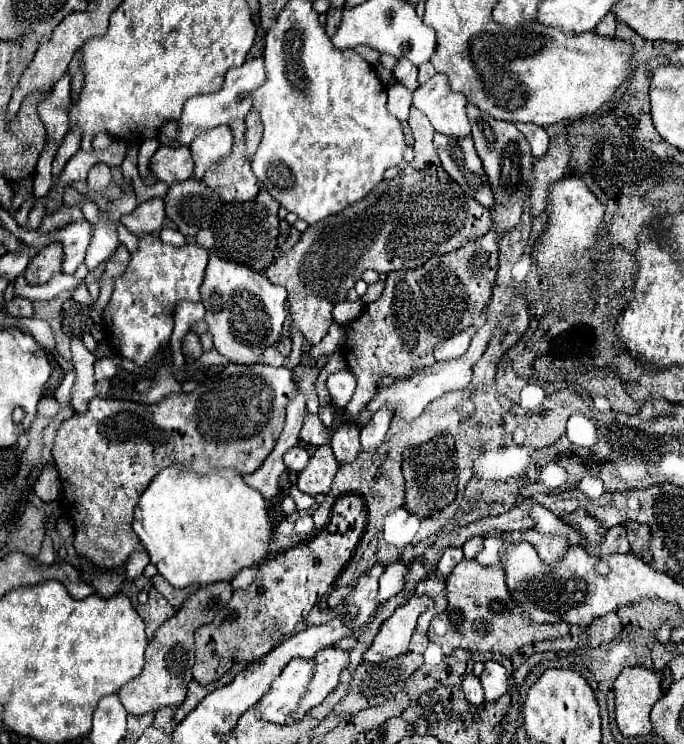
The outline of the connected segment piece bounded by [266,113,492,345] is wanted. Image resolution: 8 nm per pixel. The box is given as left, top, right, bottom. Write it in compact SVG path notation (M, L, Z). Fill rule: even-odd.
M410 113L408 125L414 135L414 161L408 163L408 167L396 179L382 181L366 199L362 199L362 203L354 203L354 207L348 207L342 211L342 215L332 215L330 219L322 219L320 223L310 225L288 253L266 269L266 277L272 283L286 287L292 323L302 331L310 345L318 345L326 337L330 325L334 323L334 305L346 301L348 291L366 269L374 269L380 275L418 269L428 259L452 253L490 231L490 209L466 197L464 191L442 169L438 153L432 145L434 129L428 117L422 113Z

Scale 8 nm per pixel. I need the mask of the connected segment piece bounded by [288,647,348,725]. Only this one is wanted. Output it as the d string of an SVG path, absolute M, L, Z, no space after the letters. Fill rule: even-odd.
M326 647L314 655L314 663L316 665L314 665L312 679L300 699L300 705L290 715L288 725L300 721L312 707L320 705L326 699L326 695L338 685L338 675L348 665L348 653L336 647Z

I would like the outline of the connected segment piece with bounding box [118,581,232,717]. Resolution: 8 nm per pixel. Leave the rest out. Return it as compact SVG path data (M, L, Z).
M228 581L212 583L210 587L202 587L194 595L190 595L190 599L186 599L186 603L180 607L180 611L160 627L160 631L148 643L142 673L138 675L138 679L132 679L130 683L126 683L126 687L122 687L118 691L120 703L124 705L124 709L130 715L142 717L150 711L160 711L166 707L176 709L184 703L188 683L192 681L192 665L194 665L194 657L196 657L196 645L192 641L194 631L202 625L212 623L216 613L222 611L222 607L230 599L232 599L232 587Z

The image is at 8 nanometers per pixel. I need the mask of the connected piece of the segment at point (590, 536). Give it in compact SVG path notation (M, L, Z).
M576 511L574 515L570 515L570 521L578 525L578 533L582 533L588 543L598 543L606 535L606 529L602 529L596 519L588 517L584 511Z

